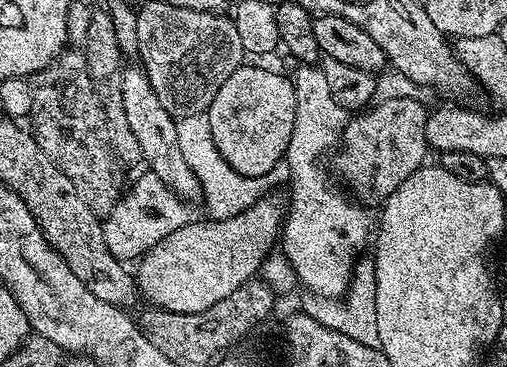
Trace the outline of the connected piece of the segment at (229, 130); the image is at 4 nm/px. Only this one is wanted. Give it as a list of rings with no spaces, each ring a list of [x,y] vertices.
[[[244,63],[239,66],[225,83],[221,83],[221,91],[213,95],[213,103],[205,114],[209,119],[209,127],[213,131],[213,143],[219,154],[237,171],[246,177],[263,177],[273,167],[277,167],[287,156],[289,139],[293,139],[293,119],[297,115],[297,95],[290,76],[282,77],[271,69],[262,69],[259,65]]]

